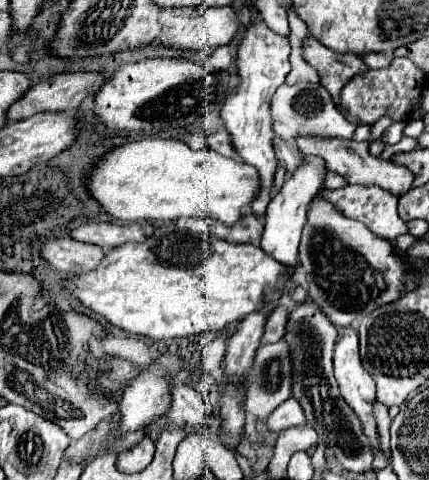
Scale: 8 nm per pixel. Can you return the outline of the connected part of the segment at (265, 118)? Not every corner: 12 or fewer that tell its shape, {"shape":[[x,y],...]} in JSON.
{"shape":[[246,27],[238,87],[220,117],[238,157],[260,173],[252,211],[274,185],[270,97],[290,73],[290,41]]}

